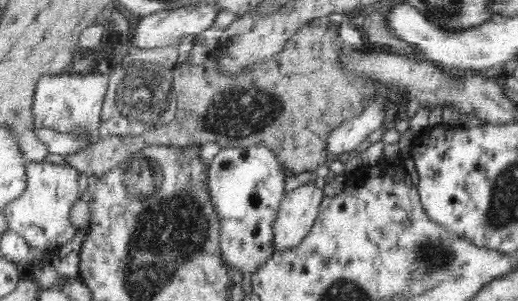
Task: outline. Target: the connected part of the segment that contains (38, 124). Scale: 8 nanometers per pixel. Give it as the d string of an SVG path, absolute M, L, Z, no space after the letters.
M93 70L85 74L45 74L37 79L33 92L32 115L34 129L47 128L56 131L89 131L91 142L97 142L105 134L101 128L100 110L108 88L109 71Z

